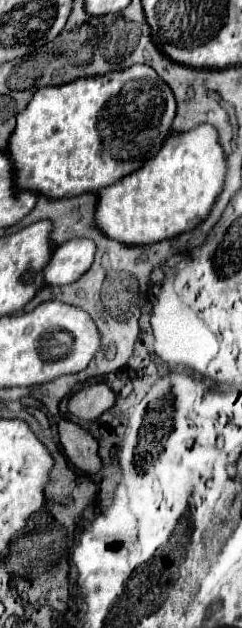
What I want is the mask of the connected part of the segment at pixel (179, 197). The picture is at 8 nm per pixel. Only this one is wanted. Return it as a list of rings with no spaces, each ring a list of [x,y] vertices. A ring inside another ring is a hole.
[[[199,124],[193,130],[171,134],[165,140],[165,146],[161,146],[161,154],[157,154],[157,158],[145,162],[141,170],[129,174],[129,178],[123,178],[121,182],[117,182],[117,186],[101,190],[97,194],[97,214],[93,226],[103,230],[107,238],[113,238],[129,246],[155,244],[167,238],[175,238],[187,230],[193,230],[207,218],[213,202],[219,196],[219,190],[223,188],[223,182],[225,182],[225,156],[219,144],[217,130],[209,124]]]

